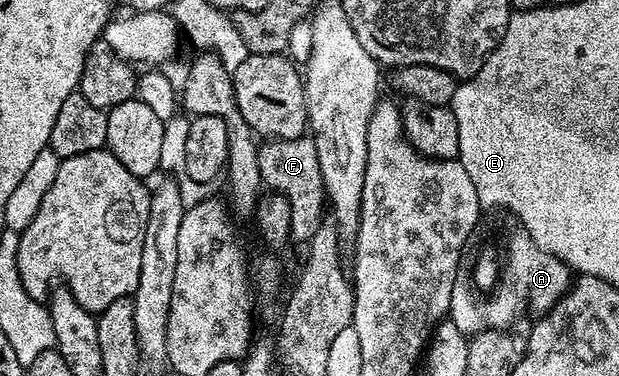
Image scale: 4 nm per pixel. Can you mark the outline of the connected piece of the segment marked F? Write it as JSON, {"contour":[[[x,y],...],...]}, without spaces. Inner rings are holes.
{"contour":[[[307,135],[289,140],[265,139],[258,147],[258,170],[263,187],[273,188],[271,191],[288,203],[291,239],[297,240],[300,246],[307,245],[314,234],[318,234],[318,226],[326,218],[326,197],[315,140]]]}

